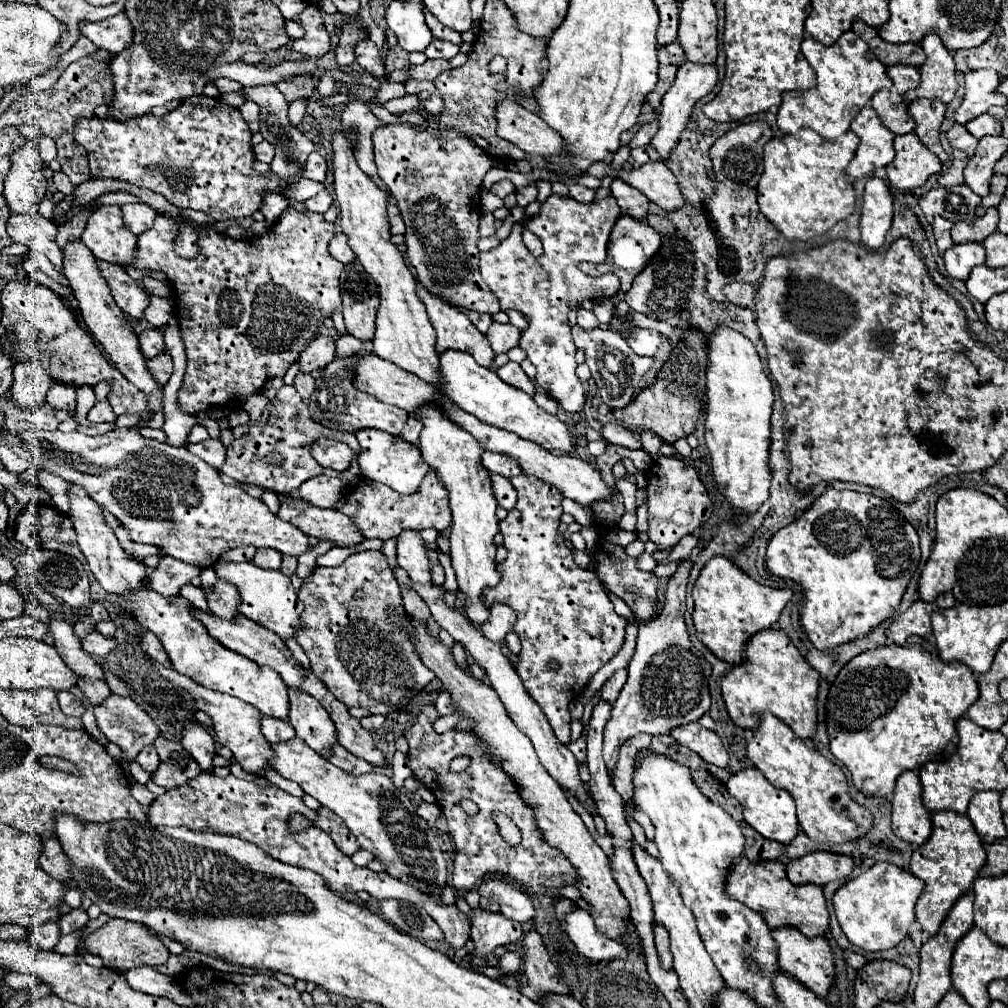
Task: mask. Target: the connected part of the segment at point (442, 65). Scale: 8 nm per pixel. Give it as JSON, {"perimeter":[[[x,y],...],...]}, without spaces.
{"perimeter":[[[457,54],[451,60],[427,60],[427,62],[419,64],[419,66],[409,66],[407,78],[417,78],[417,80],[429,80],[429,82],[433,82],[441,72],[451,70],[451,68],[457,68],[465,60],[467,60],[465,54]]]}

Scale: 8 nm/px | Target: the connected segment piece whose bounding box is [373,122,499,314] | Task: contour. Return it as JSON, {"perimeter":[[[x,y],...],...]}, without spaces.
{"perimeter":[[[399,122],[399,142],[393,128],[379,128],[373,134],[375,164],[379,178],[397,200],[405,220],[407,260],[417,270],[417,278],[429,292],[445,296],[459,308],[495,314],[497,298],[481,280],[477,264],[481,184],[493,168],[491,158],[465,138],[451,142],[435,138],[429,130],[417,130],[411,122]]]}

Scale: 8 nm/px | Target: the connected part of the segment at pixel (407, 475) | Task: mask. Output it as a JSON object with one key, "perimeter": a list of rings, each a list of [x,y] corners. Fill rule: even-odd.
{"perimeter":[[[357,430],[355,432],[359,444],[361,444],[361,456],[359,456],[359,466],[361,474],[387,484],[399,494],[413,494],[415,488],[421,484],[425,474],[429,472],[429,464],[425,464],[421,450],[409,442],[405,442],[401,436],[391,436],[387,432],[377,432],[377,430]]]}

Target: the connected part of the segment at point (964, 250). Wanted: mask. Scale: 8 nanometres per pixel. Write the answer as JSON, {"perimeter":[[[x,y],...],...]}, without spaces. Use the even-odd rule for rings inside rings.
{"perimeter":[[[977,242],[955,244],[943,254],[943,262],[951,278],[967,280],[971,268],[985,264],[985,248],[983,244],[977,244]]]}

